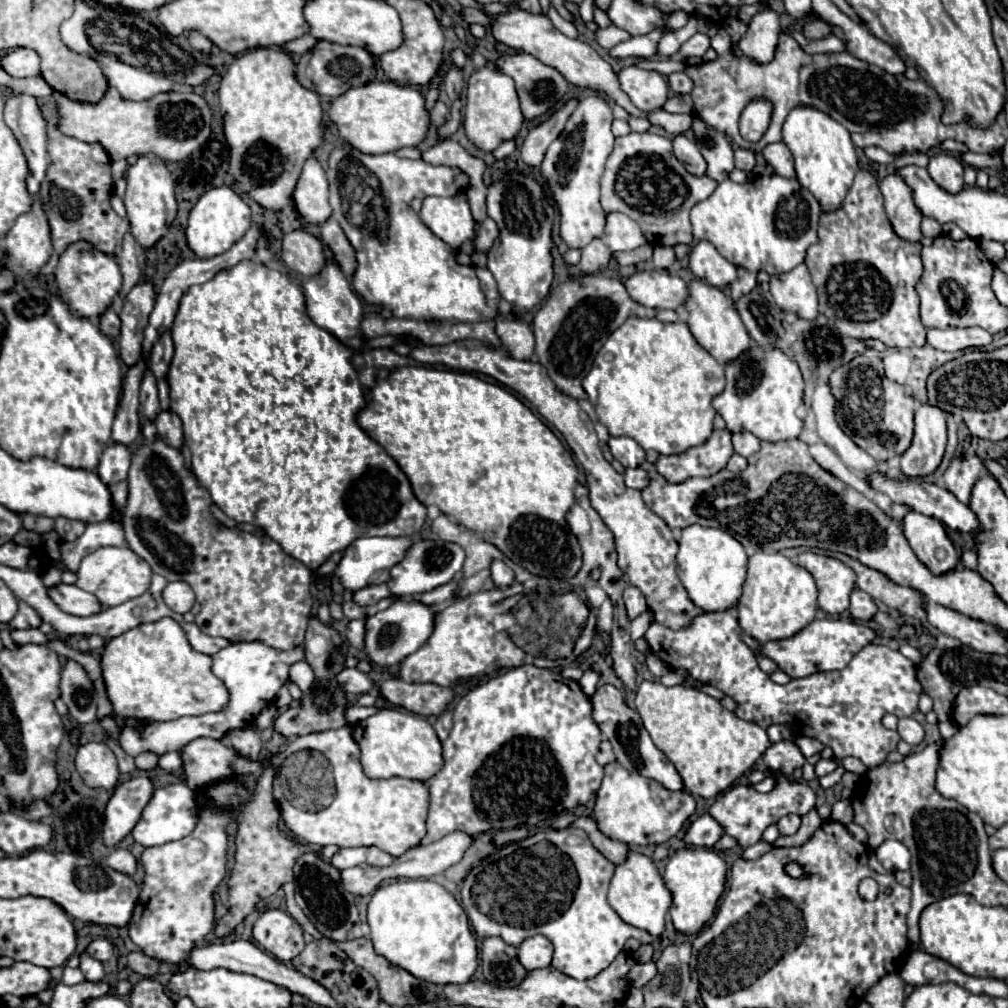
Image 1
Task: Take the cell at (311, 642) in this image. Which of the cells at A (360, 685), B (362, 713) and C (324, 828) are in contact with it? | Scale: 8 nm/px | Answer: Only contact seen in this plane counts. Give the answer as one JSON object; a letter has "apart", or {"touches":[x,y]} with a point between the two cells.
{"A":{"touches":[341,684]},"B":{"touches":[346,715]},"C":{"touches":[318,732]}}

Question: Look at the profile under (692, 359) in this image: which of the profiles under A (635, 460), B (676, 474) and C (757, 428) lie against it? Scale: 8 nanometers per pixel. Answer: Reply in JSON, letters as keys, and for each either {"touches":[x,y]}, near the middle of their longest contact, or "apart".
{"A":{"touches":[633,439]},"B":{"touches":[689,448]},"C":{"touches":[721,392]}}

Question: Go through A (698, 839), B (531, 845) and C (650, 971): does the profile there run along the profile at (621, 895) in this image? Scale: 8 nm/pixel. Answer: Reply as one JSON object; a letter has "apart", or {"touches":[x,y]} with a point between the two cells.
{"A":"apart","B":{"touches":[619,915]},"C":"apart"}

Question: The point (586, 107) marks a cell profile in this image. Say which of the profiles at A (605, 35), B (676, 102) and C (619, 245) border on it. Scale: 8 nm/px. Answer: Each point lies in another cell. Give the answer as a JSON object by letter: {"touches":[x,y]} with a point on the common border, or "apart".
{"A":"apart","B":"apart","C":{"touches":[604,227]}}

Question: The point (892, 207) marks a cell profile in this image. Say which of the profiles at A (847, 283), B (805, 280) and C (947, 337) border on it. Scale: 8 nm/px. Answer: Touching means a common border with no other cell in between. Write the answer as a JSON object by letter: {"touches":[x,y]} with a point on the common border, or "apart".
{"A":{"touches":[889,218]},"B":"apart","C":"apart"}

